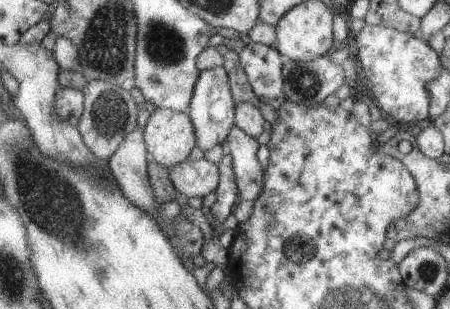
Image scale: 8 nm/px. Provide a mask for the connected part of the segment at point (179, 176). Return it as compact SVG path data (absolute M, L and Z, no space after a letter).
M206 157L196 161L186 160L173 167L171 178L176 189L188 199L205 198L218 189L221 170L217 163Z

